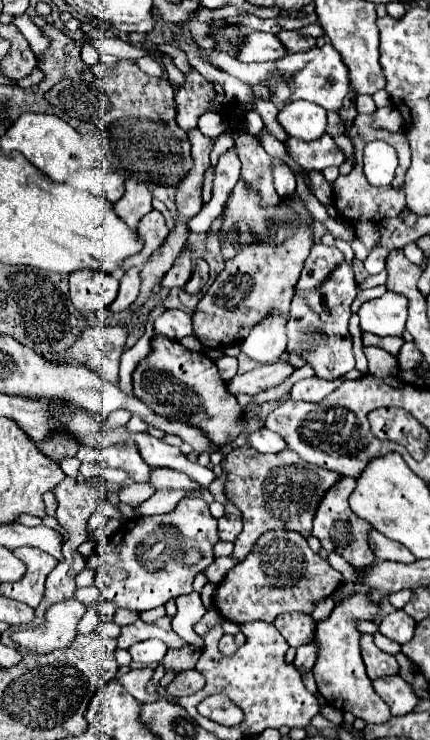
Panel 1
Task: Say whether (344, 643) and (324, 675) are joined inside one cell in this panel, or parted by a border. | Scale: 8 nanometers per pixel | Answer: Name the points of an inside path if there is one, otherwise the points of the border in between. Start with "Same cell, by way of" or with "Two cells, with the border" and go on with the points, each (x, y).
Same cell, by way of (337, 662)

